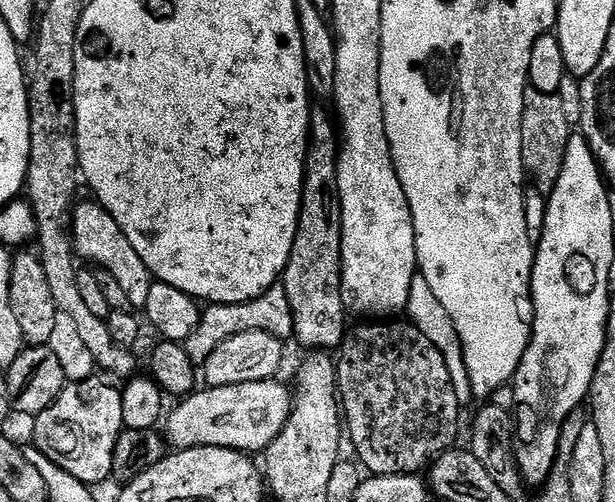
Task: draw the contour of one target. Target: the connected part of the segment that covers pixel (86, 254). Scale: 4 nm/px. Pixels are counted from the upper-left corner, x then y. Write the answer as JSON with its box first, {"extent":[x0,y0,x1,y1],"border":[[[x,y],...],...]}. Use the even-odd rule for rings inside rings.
{"extent":[71,202,153,310],"border":[[[90,202],[91,204],[74,205],[71,214],[71,242],[75,246],[76,257],[95,268],[104,268],[113,278],[117,278],[117,286],[125,290],[132,309],[143,310],[147,307],[149,290],[153,283],[151,271],[141,262],[141,254],[133,250],[133,242],[125,238],[121,226],[117,226],[115,219],[104,210],[102,204]]]}

